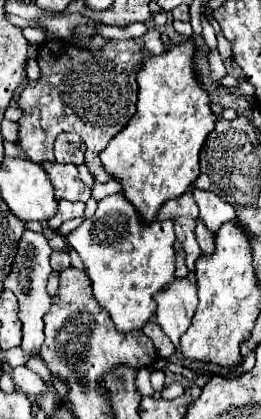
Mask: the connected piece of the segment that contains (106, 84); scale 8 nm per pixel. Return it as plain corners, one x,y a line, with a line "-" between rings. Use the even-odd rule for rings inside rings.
155,27
149,29
143,37
127,39
127,41
109,41
101,51
83,51
71,41
45,41
39,47
39,67
41,67
41,79
35,83
29,83
21,97
19,97
19,109
23,111
23,117
19,121
19,147
25,151
29,159
35,159
37,163
53,161
53,139
63,131
75,131
81,135
86,145
85,166
93,175
95,183
105,183
111,177
103,173
103,165
99,161
99,151
107,147
113,135
117,135
127,121
135,113
137,103
137,73
147,57
165,53
165,43
161,41
161,35

